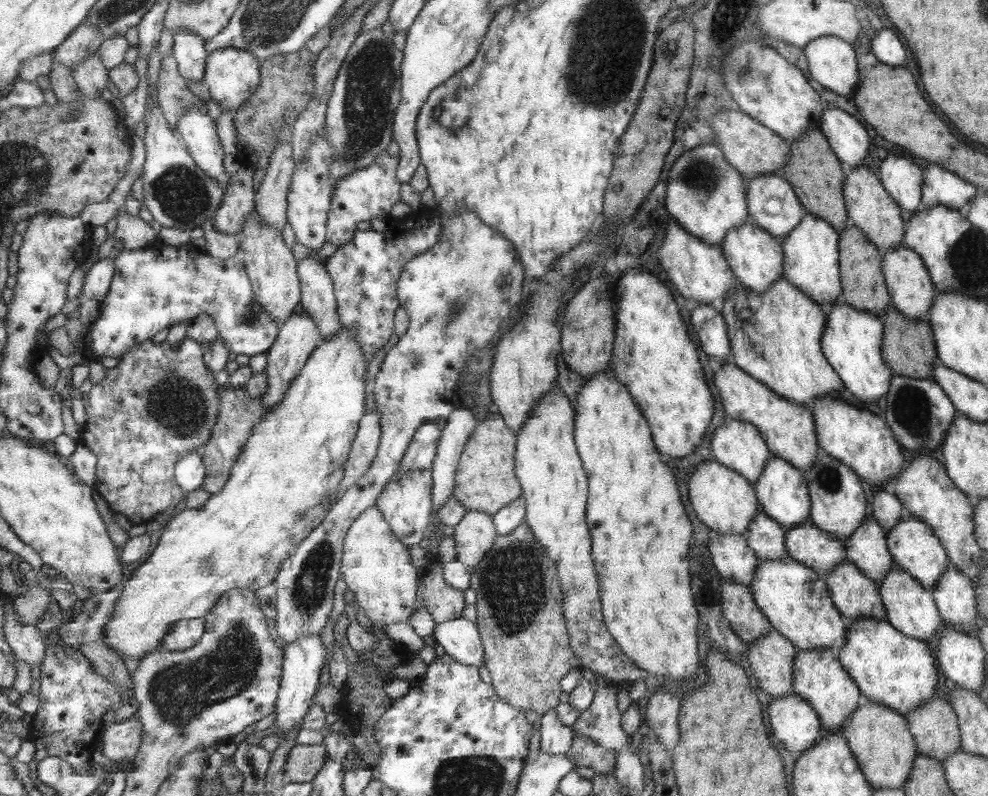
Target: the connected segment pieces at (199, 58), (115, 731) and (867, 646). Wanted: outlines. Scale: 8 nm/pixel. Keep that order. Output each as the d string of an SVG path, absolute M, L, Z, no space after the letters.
M177 30L174 34L175 60L179 62L181 76L191 81L203 81L207 72L209 53L205 39L189 30Z
M133 716L119 723L113 723L104 730L102 738L104 757L127 765L140 752L144 730L142 720Z
M843 619L847 626L845 647L836 654L836 658L859 687L862 699L905 717L932 698L937 686L937 672L927 644L901 634L887 620Z

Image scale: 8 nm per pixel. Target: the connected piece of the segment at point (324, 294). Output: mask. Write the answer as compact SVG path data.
M314 254L297 261L297 274L301 278L302 306L316 318L323 340L330 340L343 328L337 314L339 306L333 277Z

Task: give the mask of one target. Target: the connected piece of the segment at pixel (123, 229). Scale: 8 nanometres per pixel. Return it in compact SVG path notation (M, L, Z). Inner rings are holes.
M123 206L113 235L124 243L123 248L127 250L143 249L158 241L158 234L149 223L142 221L138 215L129 214Z

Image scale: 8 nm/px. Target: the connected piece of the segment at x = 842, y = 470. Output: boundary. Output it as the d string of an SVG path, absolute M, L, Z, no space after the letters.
M818 449L818 456L812 468L806 473L806 481L812 496L811 515L813 525L829 533L831 538L846 543L853 532L859 529L865 518L865 494L855 472L844 463L831 458L824 450Z

